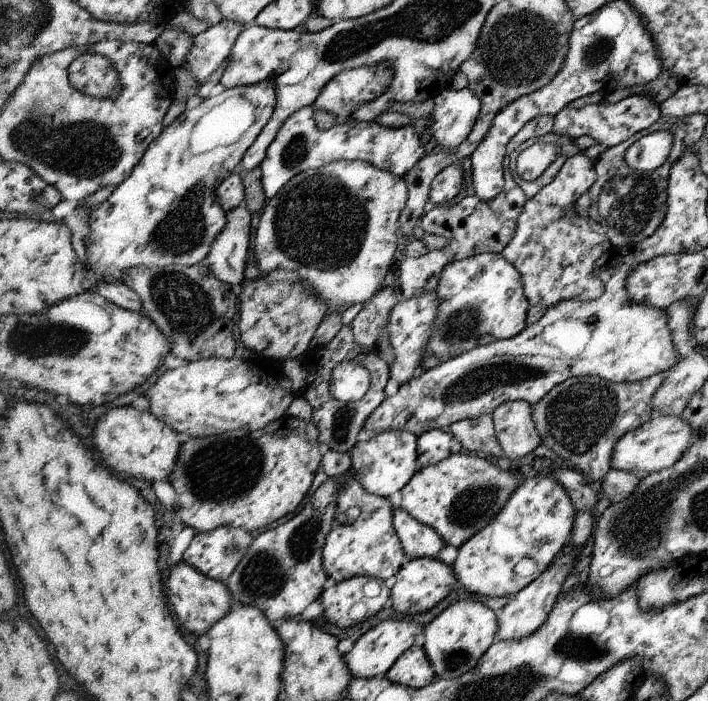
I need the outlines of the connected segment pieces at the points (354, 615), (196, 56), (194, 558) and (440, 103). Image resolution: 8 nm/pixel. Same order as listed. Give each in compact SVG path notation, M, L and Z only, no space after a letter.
M356 576L338 582L320 594L323 617L338 628L349 628L367 621L384 608L390 590L384 580L372 576Z
M222 18L218 26L196 36L194 48L188 54L184 67L192 70L196 78L205 84L220 69L223 62L231 57L235 43L247 27L240 26L240 22L230 22Z
M220 526L200 532L185 553L185 560L209 578L226 584L251 549L250 542L250 531Z
M465 87L461 90L444 89L434 98L434 105L434 112L430 116L431 133L444 150L451 152L463 145L471 135L482 113L483 102L474 91Z

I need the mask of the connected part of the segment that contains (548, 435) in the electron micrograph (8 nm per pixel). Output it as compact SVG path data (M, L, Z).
M665 372L640 382L614 383L596 376L570 378L531 408L538 436L544 446L580 469L586 476L585 481L596 485L596 480L611 471L613 455L621 439L655 415L653 400L667 378Z

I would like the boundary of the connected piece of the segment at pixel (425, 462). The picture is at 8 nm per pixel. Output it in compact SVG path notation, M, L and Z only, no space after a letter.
M433 429L419 436L419 469L439 465L462 450L460 442L447 429Z

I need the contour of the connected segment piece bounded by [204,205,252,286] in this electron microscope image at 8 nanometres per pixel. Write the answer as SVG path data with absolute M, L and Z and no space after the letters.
M244 206L226 212L227 225L212 246L212 253L204 264L210 266L218 278L236 286L244 282L250 248L251 212Z

